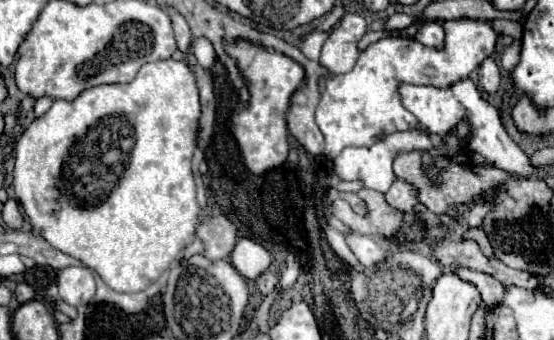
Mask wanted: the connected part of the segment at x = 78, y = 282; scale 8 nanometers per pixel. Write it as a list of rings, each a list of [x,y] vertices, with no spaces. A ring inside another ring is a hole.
[[[71,266],[59,272],[57,288],[63,302],[71,306],[89,304],[95,296],[95,278],[93,272],[85,266]]]

